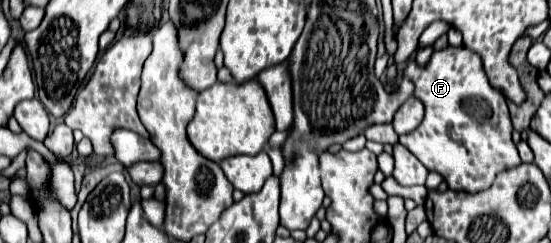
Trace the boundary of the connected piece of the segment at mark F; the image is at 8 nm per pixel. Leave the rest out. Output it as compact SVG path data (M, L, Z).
M445 48L437 50L431 56L431 62L425 68L419 68L415 60L411 60L403 72L403 76L411 78L415 82L415 98L419 98L425 104L425 118L421 126L417 126L413 132L399 136L399 142L407 146L431 172L439 172L447 182L451 190L465 190L465 192L481 192L493 184L497 174L515 168L521 164L521 158L517 154L515 142L511 138L511 116L507 102L503 94L499 94L491 84L487 82L487 76L481 66L479 54L471 52L469 48Z

